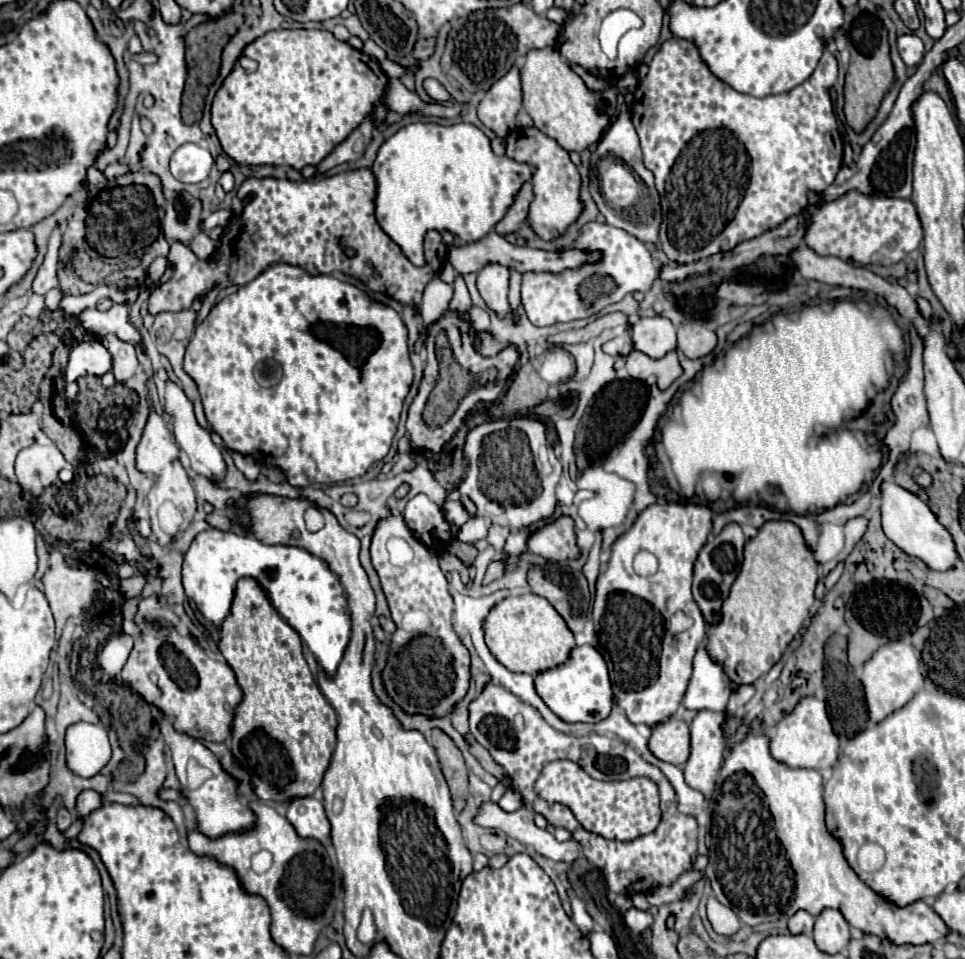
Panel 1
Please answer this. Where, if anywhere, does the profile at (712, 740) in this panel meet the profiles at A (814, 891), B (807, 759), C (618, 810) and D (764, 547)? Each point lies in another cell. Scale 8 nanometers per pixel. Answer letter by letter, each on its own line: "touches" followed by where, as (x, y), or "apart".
A: touches (719, 769)
B: apart
C: apart
D: touches (744, 684)

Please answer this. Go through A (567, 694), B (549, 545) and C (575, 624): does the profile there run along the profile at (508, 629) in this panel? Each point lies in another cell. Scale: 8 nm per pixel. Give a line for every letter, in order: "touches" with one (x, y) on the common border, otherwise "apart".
A: touches (556, 665)
B: apart
C: touches (554, 609)

